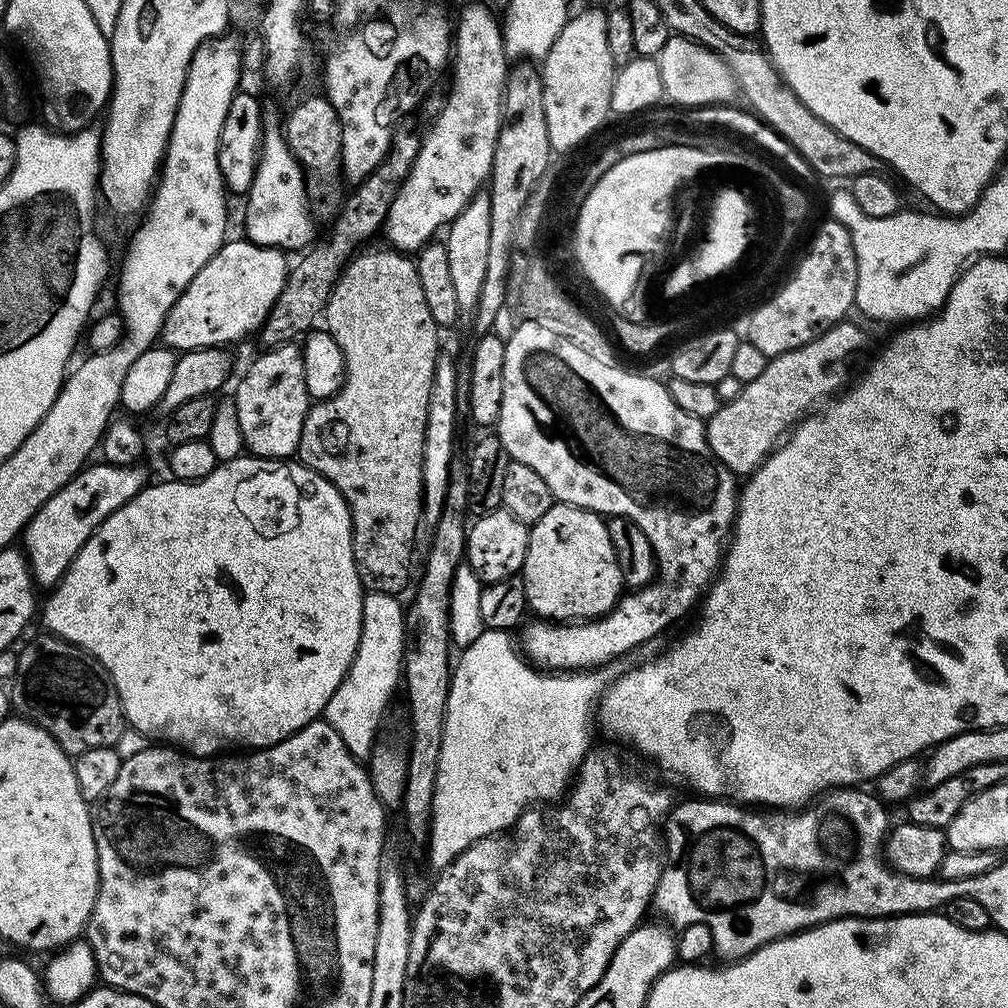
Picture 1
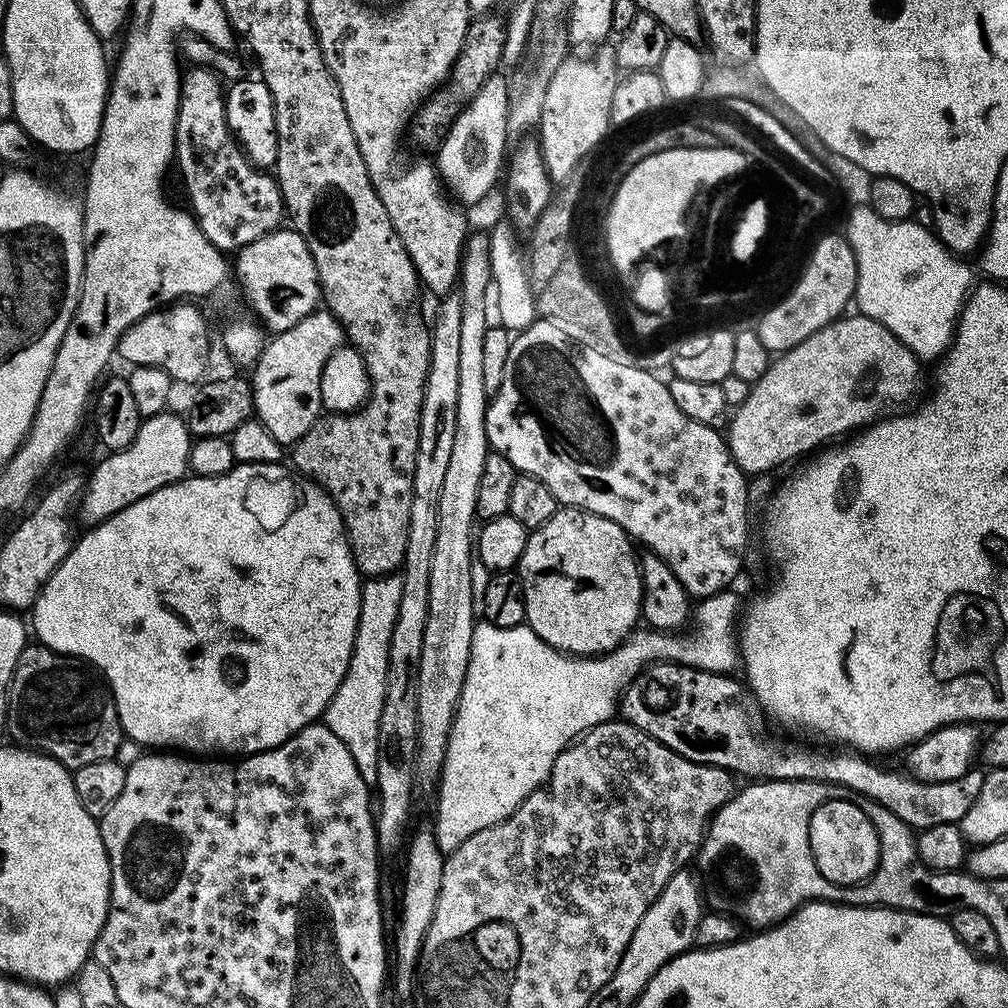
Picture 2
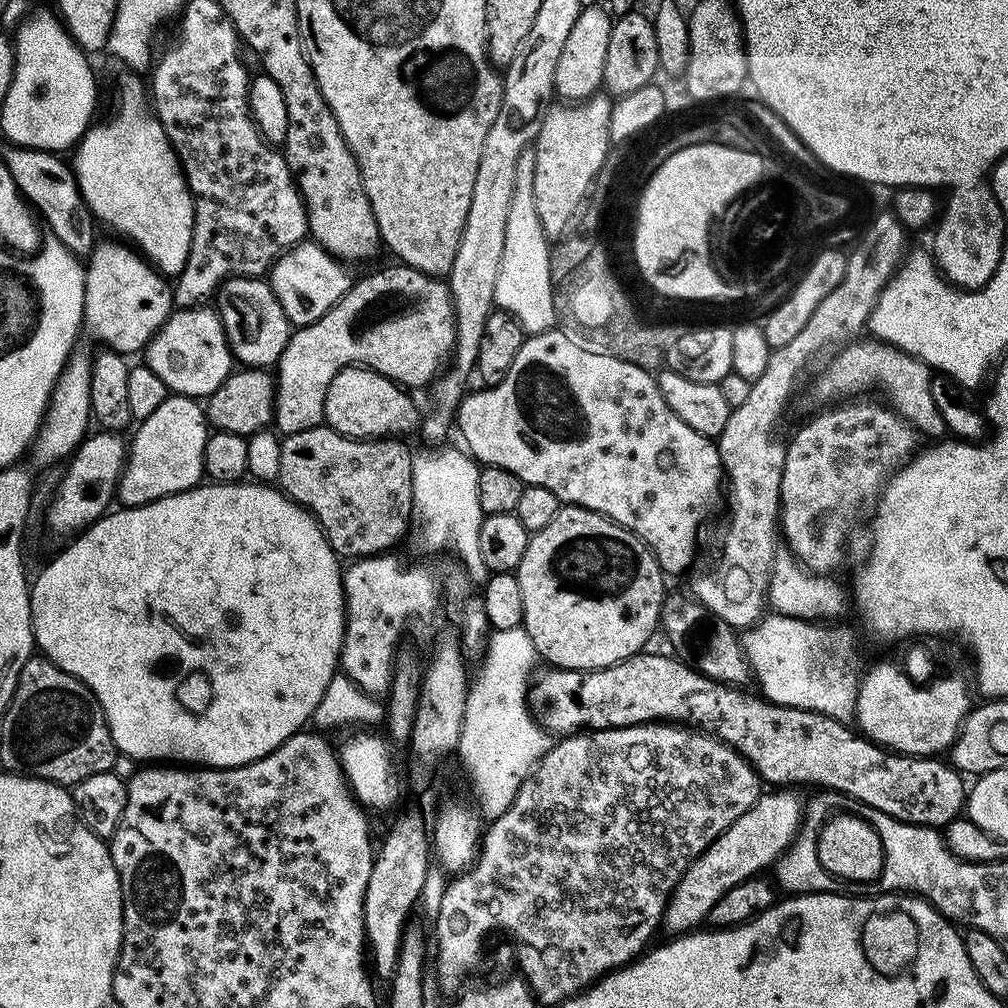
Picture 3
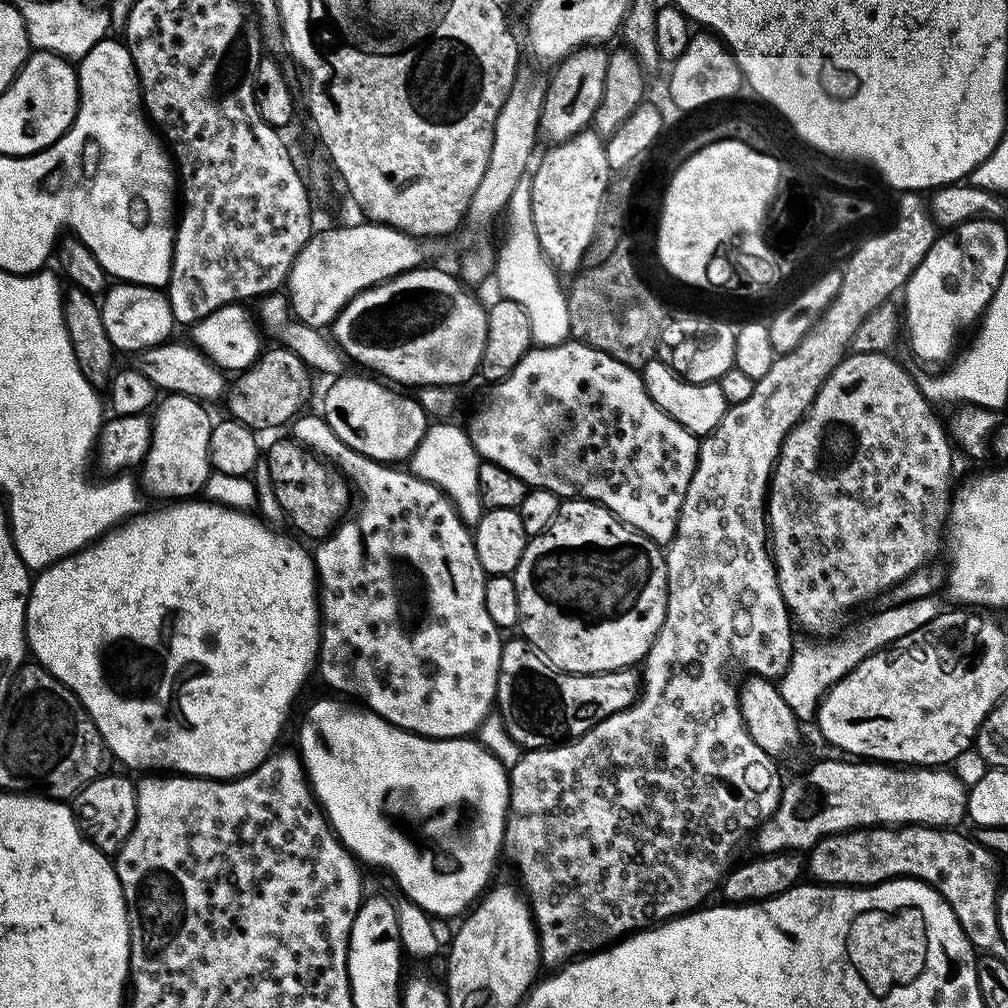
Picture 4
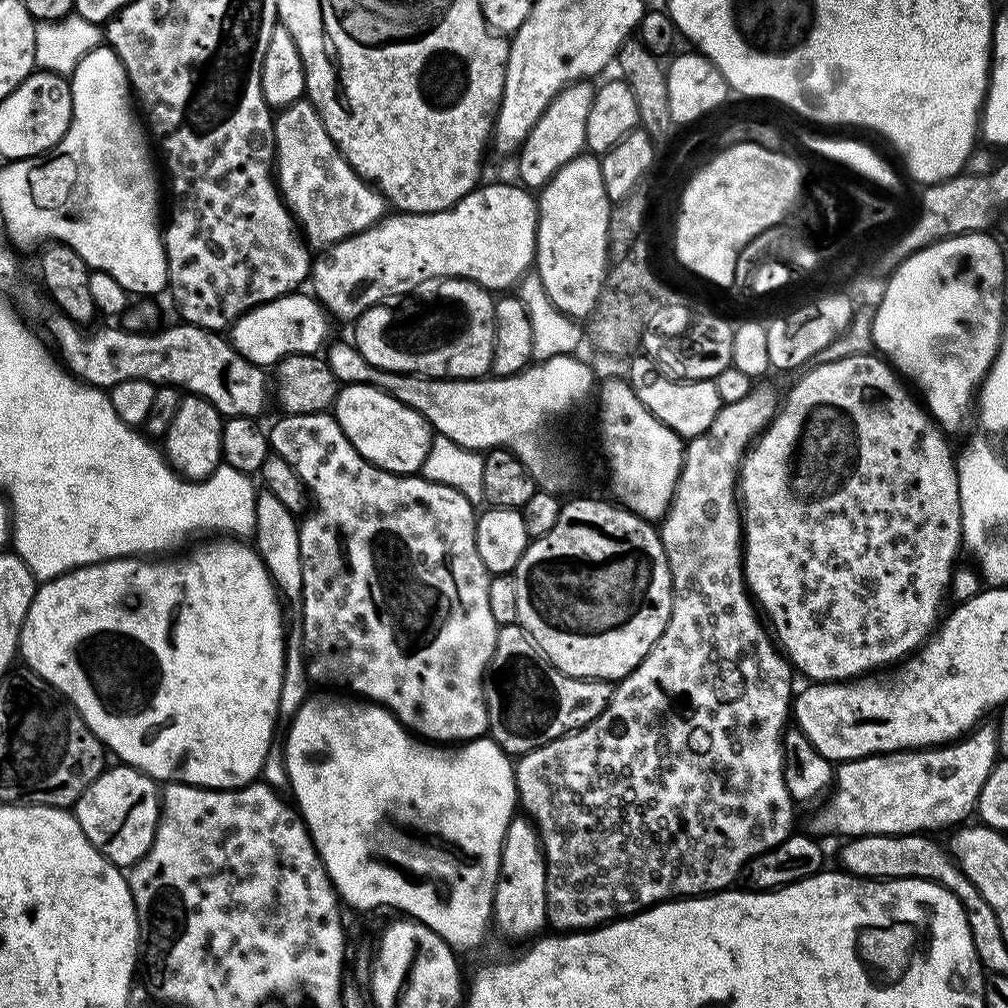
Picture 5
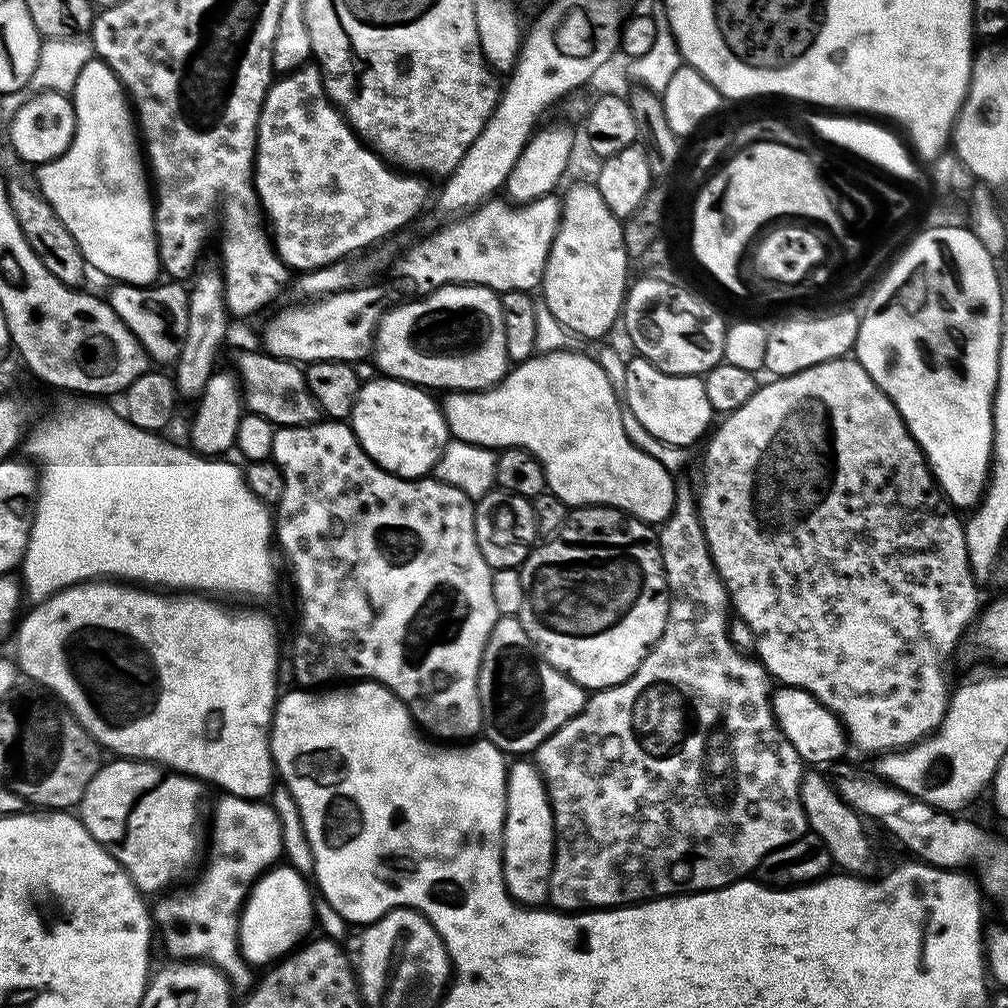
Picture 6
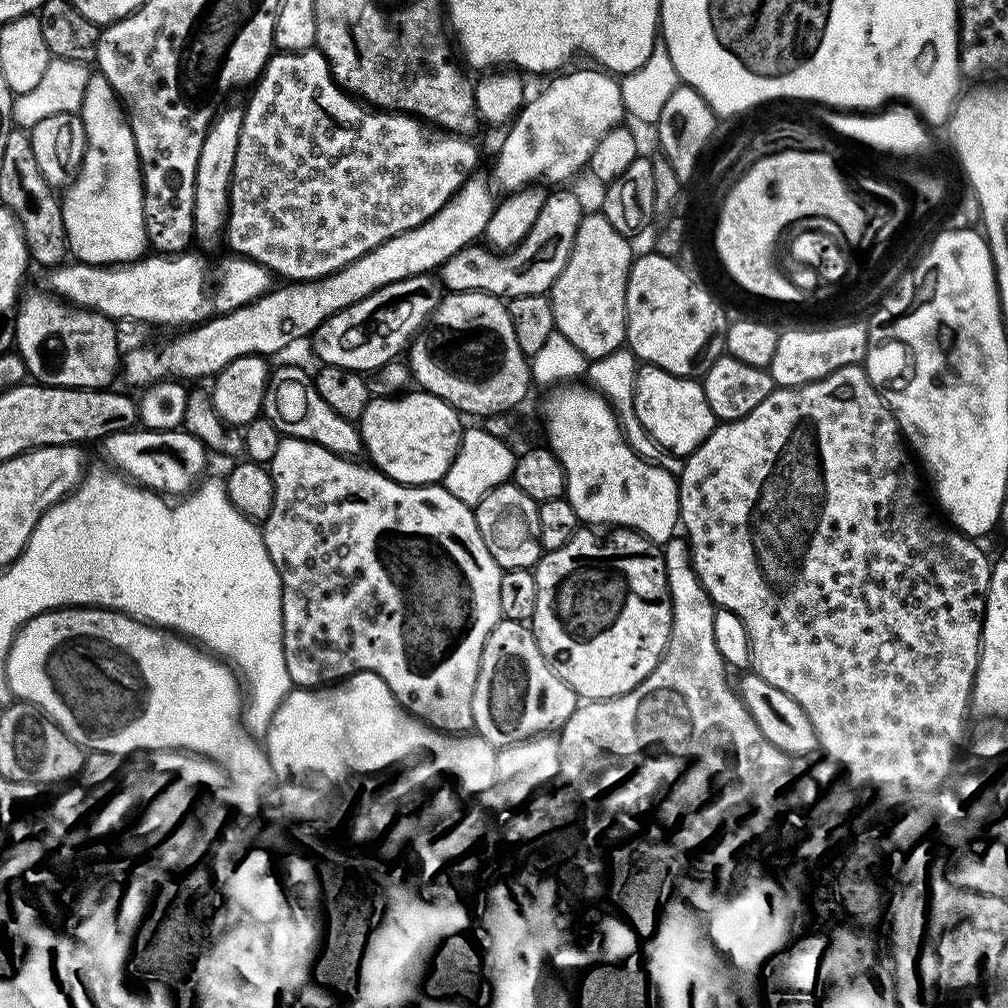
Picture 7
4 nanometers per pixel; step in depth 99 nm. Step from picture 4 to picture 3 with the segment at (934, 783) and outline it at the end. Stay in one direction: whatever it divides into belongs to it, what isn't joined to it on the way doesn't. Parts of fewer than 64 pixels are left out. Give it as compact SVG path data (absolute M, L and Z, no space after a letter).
M784 786L779 790L772 790L769 796L768 793L761 795L753 808L746 810L746 814L742 814L742 818L738 818L731 824L729 828L685 870L682 878L676 883L676 889L672 892L672 897L669 898L668 905L664 911L664 919L662 921L663 931L672 932L668 934L687 934L699 929L708 919L710 906L714 906L714 902L718 902L718 898L722 898L722 894L726 894L726 890L738 886L743 880L748 880L751 876L763 873L775 865L776 861L780 859L780 855L792 845L793 838L800 830L800 821L804 818L806 804L803 799L800 801L800 796L796 792L799 791Z

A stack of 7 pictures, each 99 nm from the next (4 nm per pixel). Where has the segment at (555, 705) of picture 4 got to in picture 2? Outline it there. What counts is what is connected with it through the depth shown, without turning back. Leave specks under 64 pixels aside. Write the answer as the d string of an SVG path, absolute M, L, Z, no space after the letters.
M649 664L620 693L618 712L638 731L645 732L650 738L662 742L662 746L682 754L682 758L695 764L727 768L737 777L748 776L744 778L752 782L816 780L820 784L837 784L878 802L913 830L959 824L982 790L983 771L970 770L962 774L962 778L931 784L904 770L891 772L888 768L879 768L868 761L871 759L867 755L855 750L815 752L812 748L791 748L788 744L768 740L764 733L765 713L751 691L741 681L740 685L732 678L728 674L694 668L691 664Z

